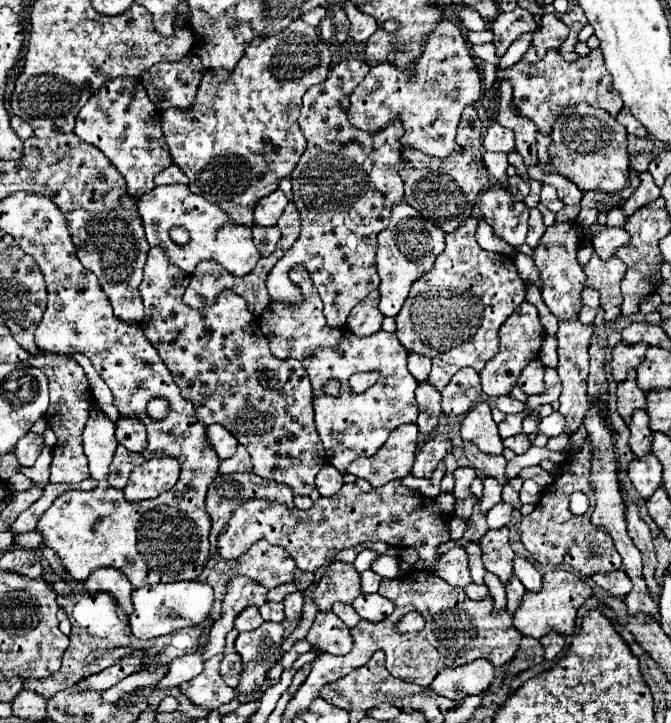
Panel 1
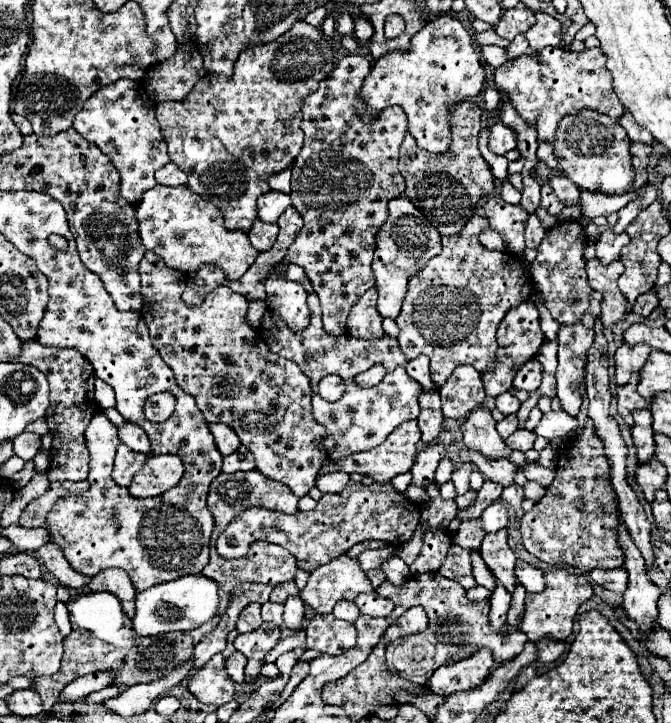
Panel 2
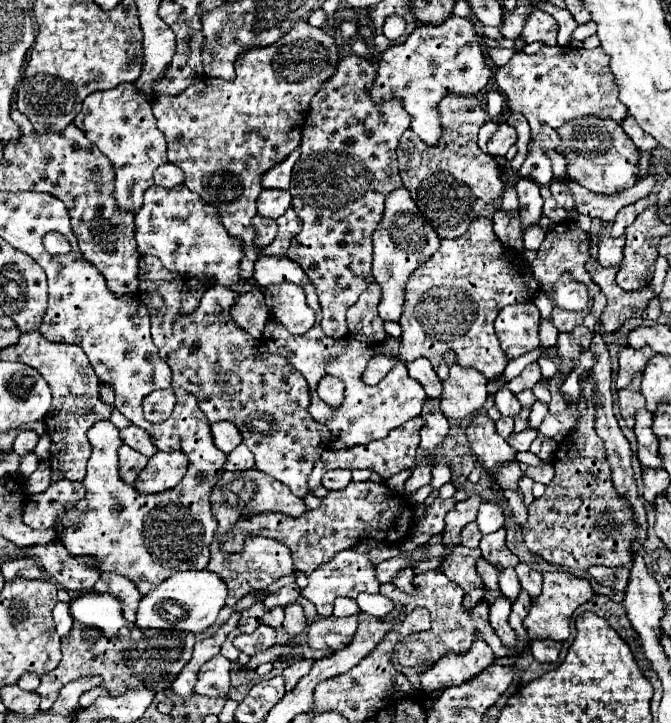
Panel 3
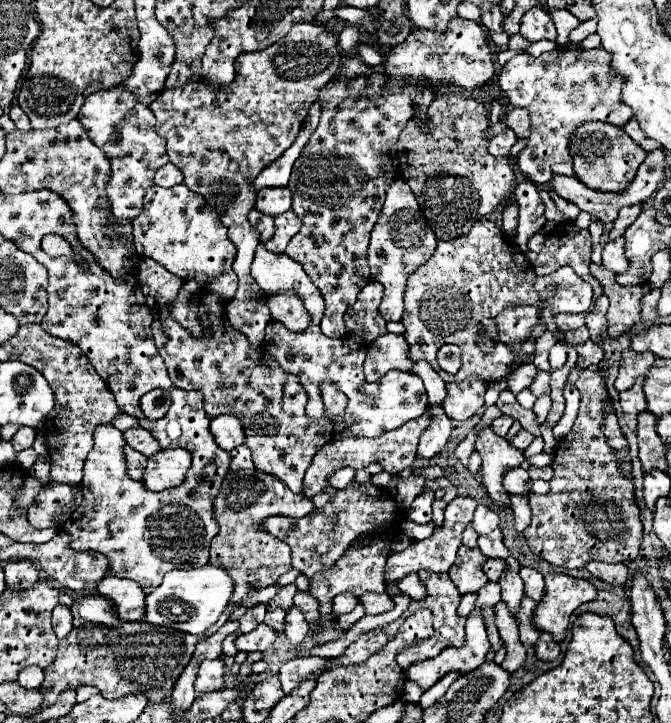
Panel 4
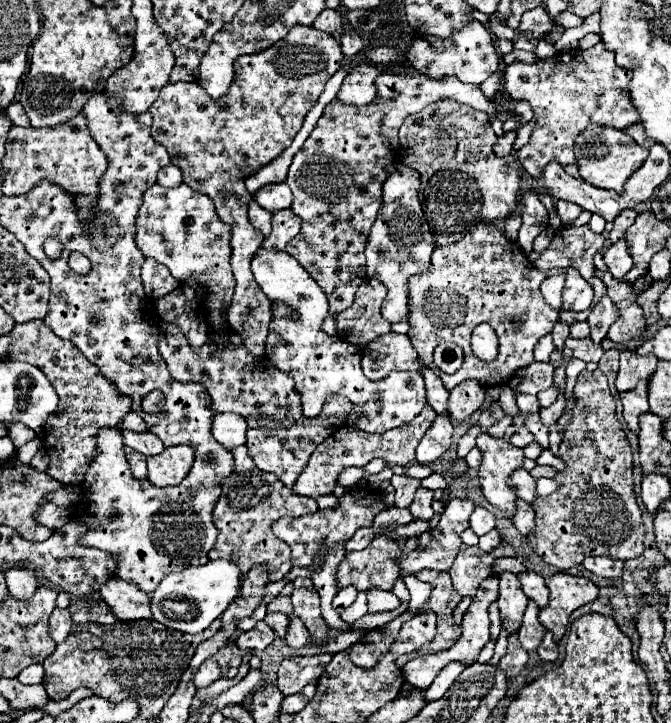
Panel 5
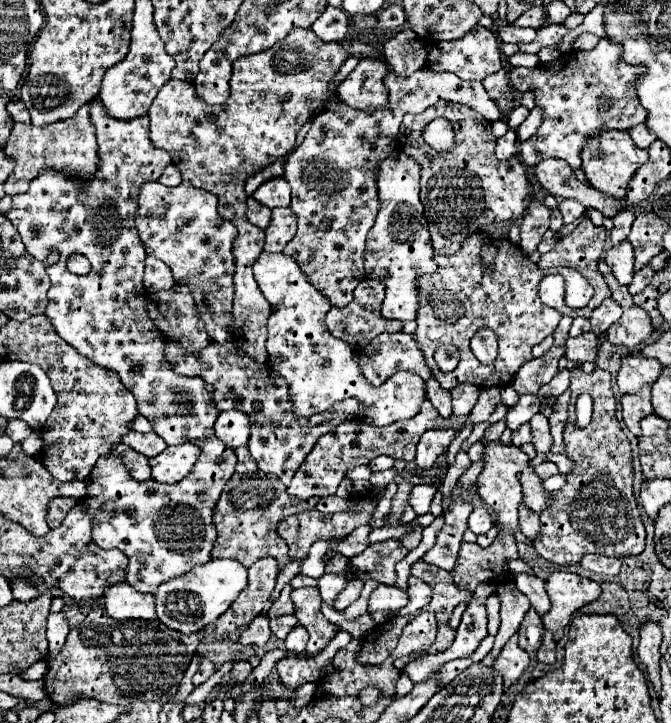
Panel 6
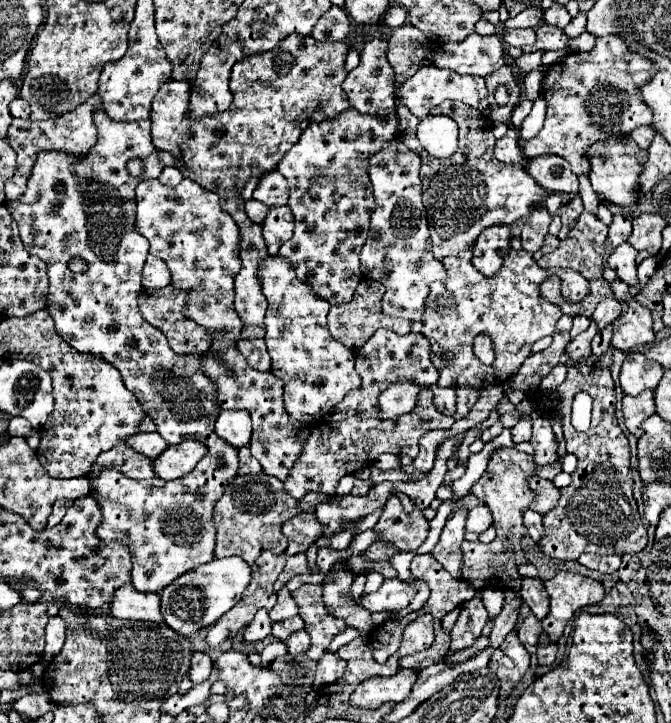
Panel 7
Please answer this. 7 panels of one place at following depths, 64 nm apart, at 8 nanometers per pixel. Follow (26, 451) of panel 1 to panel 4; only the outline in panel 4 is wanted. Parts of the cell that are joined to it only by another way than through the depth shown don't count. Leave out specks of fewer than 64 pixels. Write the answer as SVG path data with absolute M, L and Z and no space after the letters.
M22 426L22 428L18 428L18 432L14 434L14 438L10 442L12 442L14 450L20 452L24 448L30 448L32 442L34 442L34 438L36 438L36 430L28 428L28 426Z

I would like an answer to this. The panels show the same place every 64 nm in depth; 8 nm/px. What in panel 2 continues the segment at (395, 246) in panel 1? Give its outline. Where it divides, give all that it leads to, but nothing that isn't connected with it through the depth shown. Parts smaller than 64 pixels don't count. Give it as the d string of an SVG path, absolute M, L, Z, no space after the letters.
M406 194L392 198L388 202L388 210L390 210L388 220L376 232L376 252L374 252L372 270L376 276L376 290L380 294L378 312L382 318L396 320L402 308L402 300L406 296L408 280L420 268L424 268L432 256L440 254L442 244L438 230L432 224L428 224L428 220L424 220L422 212L406 198Z

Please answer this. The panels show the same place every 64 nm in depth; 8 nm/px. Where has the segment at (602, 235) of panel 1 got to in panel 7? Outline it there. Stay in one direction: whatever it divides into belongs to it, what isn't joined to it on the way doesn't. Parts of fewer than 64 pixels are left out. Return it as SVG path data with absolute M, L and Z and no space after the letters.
M624 242L620 244L616 250L612 250L612 254L608 256L608 266L616 270L616 274L620 276L622 282L626 282L628 286L638 286L640 280L636 276L636 250Z

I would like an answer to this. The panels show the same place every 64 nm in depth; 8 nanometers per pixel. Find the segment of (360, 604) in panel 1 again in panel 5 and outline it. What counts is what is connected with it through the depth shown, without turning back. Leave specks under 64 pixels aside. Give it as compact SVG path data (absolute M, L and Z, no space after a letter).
M372 588L368 590L368 612L386 612L386 610L396 610L400 606L400 598L388 590L378 590L378 588Z

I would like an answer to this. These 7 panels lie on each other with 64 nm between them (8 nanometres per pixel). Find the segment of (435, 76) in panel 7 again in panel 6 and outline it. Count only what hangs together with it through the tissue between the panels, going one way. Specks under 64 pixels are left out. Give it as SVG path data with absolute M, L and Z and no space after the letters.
M422 68L414 72L408 78L400 78L396 74L386 76L386 86L390 92L390 102L384 108L366 108L366 110L354 110L344 104L336 104L328 110L324 110L320 116L314 118L310 132L302 140L302 144L288 154L284 162L284 178L292 186L292 202L290 208L294 216L298 218L298 232L292 238L292 242L286 244L284 254L292 256L300 268L306 272L308 282L316 282L318 290L324 292L324 296L330 300L332 306L348 306L352 302L354 288L366 279L364 270L364 251L366 234L374 224L376 212L378 212L378 194L374 184L374 172L380 160L384 160L392 148L396 146L398 128L402 122L402 116L406 112L420 114L432 104L440 100L452 100L458 104L466 104L472 110L486 116L486 120L496 122L500 118L498 106L488 98L488 92L484 90L482 82L476 80L460 80L458 76L452 76L448 72L428 72L428 68Z

